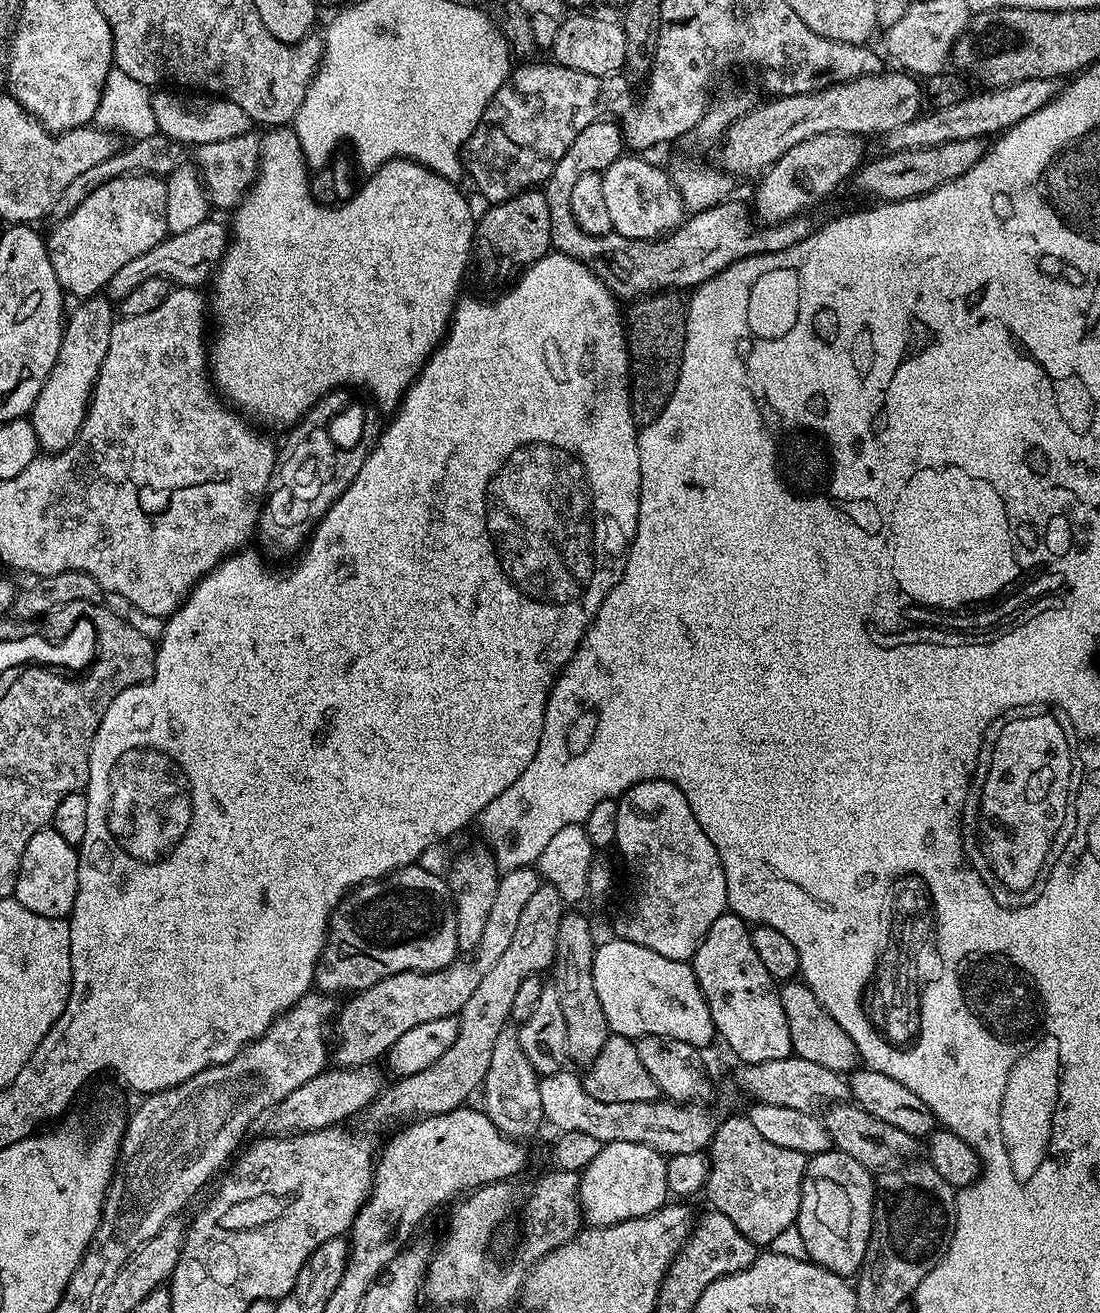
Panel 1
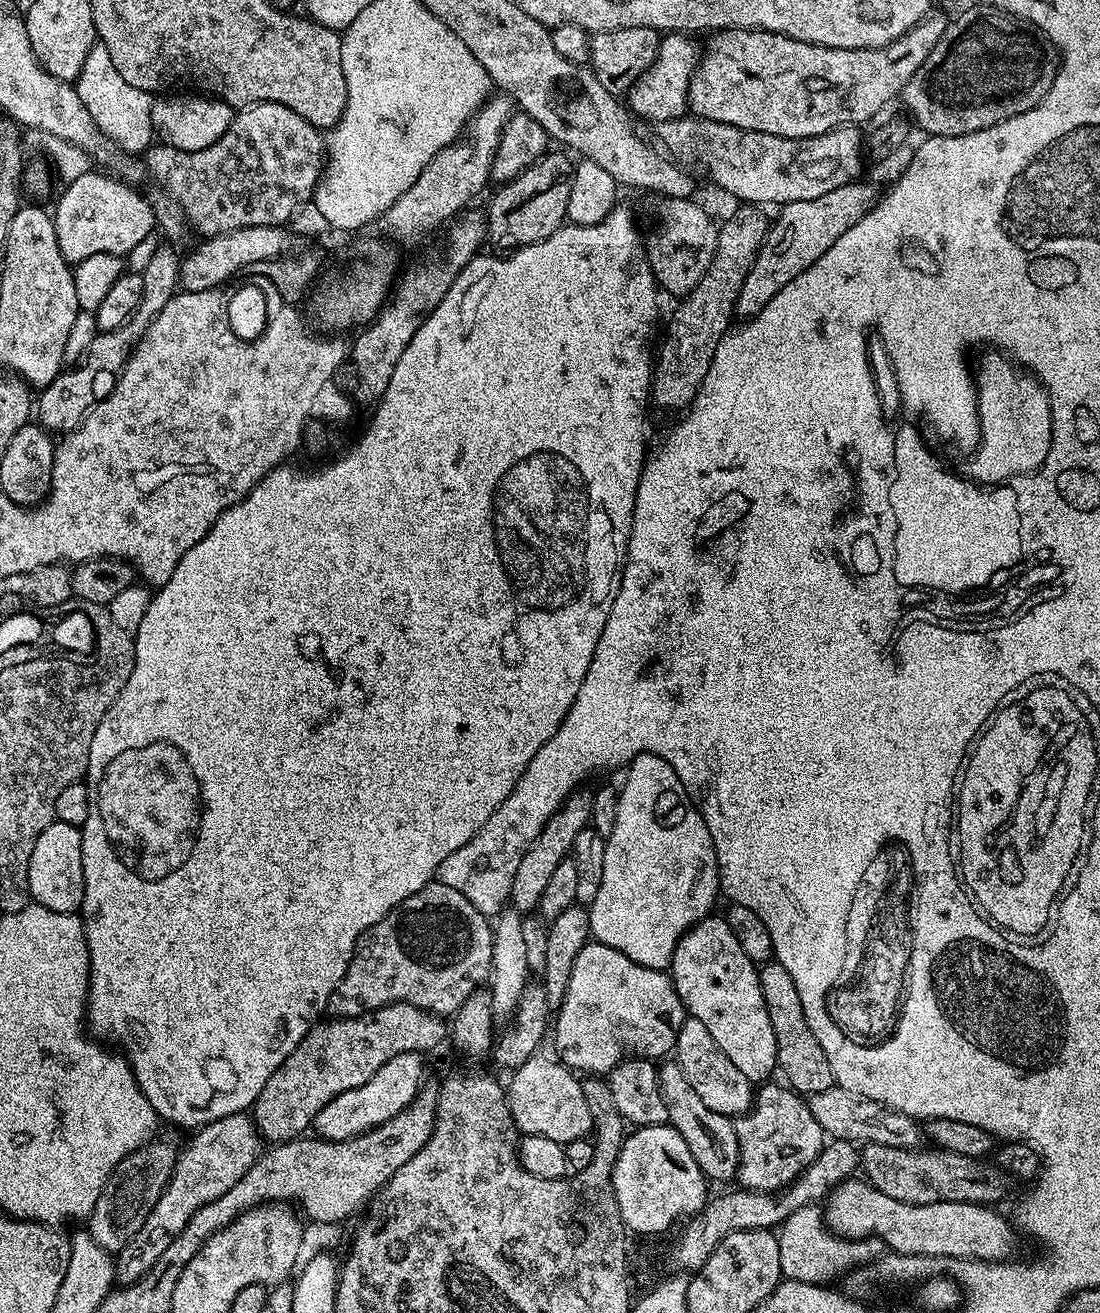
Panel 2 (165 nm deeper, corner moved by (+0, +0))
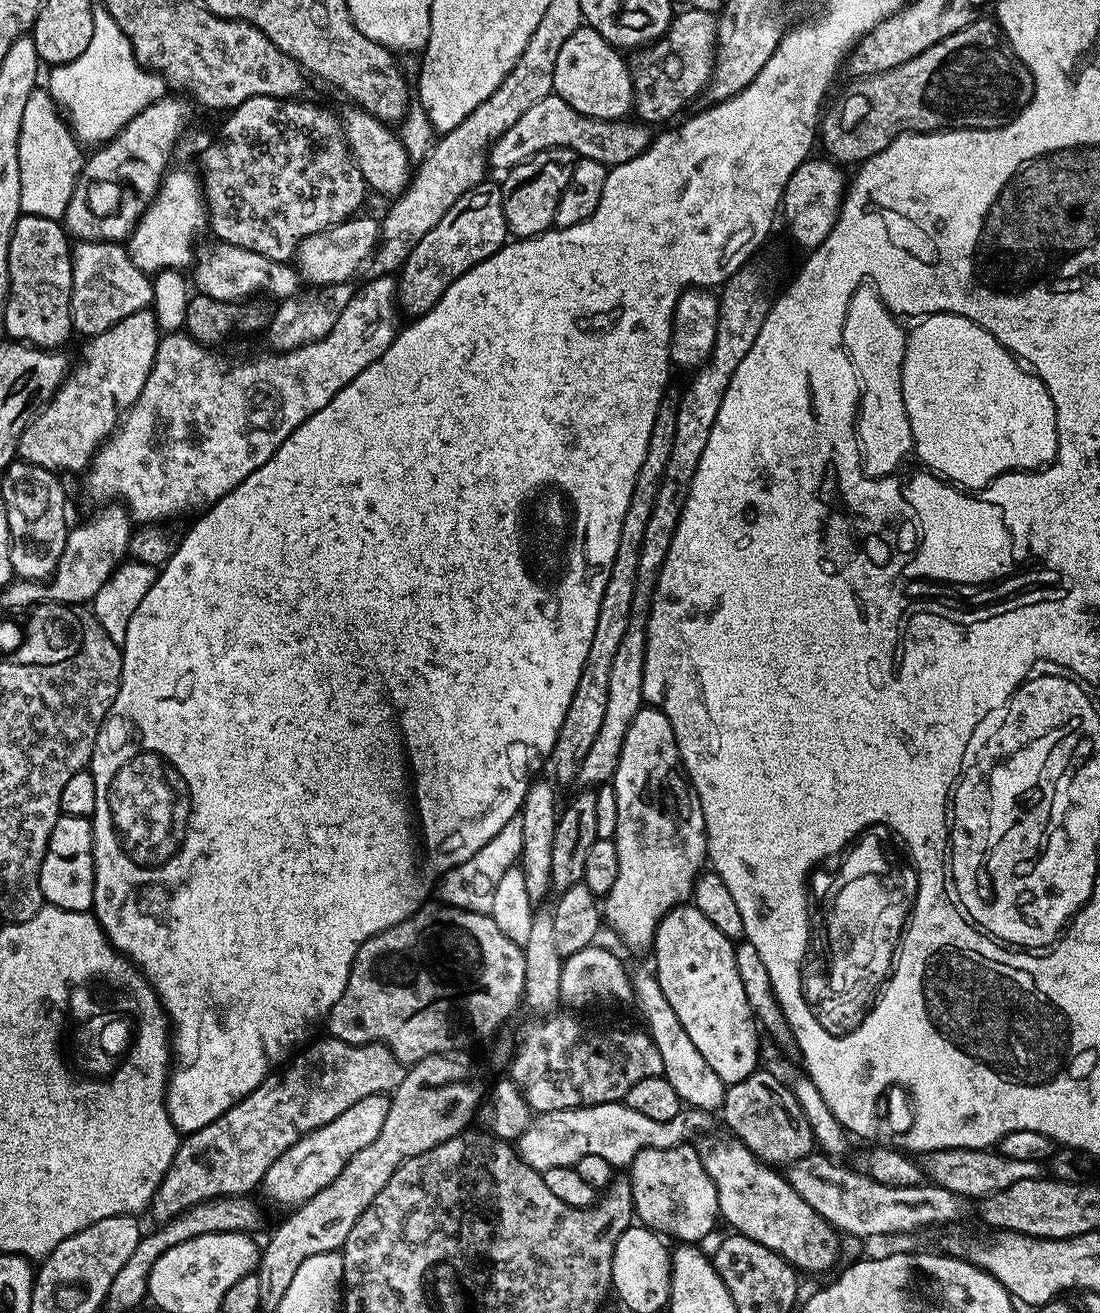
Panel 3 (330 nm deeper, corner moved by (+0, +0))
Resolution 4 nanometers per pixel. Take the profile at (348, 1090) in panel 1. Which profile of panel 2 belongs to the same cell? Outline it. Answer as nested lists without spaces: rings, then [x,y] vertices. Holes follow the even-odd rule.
[[[239,1112],[230,1114],[226,1118],[218,1118],[214,1122],[203,1125],[199,1130],[191,1133],[192,1141],[185,1148],[179,1149],[176,1165],[172,1176],[165,1186],[164,1192],[154,1202],[154,1210],[134,1238],[126,1242],[114,1260],[114,1280],[117,1285],[123,1286],[138,1282],[158,1258],[166,1251],[166,1246],[174,1242],[174,1238],[198,1214],[202,1206],[222,1198],[230,1186],[234,1186],[242,1179],[242,1174],[254,1166],[254,1162],[262,1155],[262,1137],[257,1128],[255,1119],[251,1115]]]

